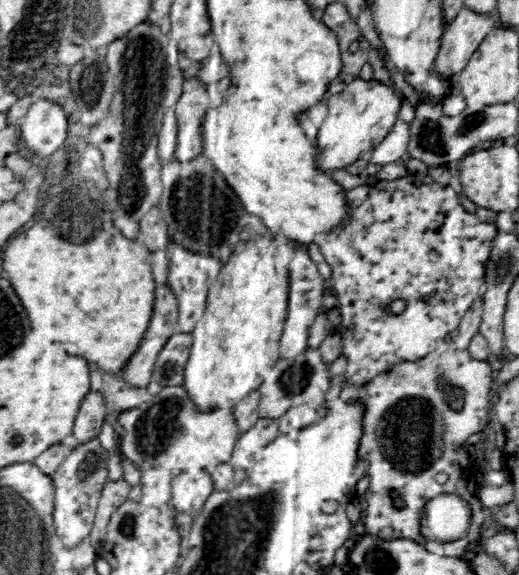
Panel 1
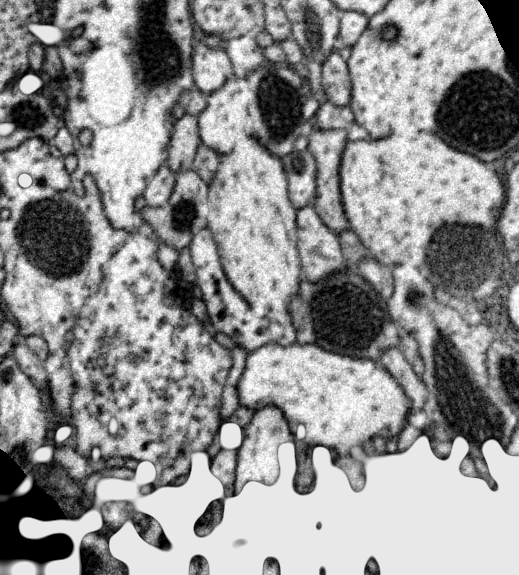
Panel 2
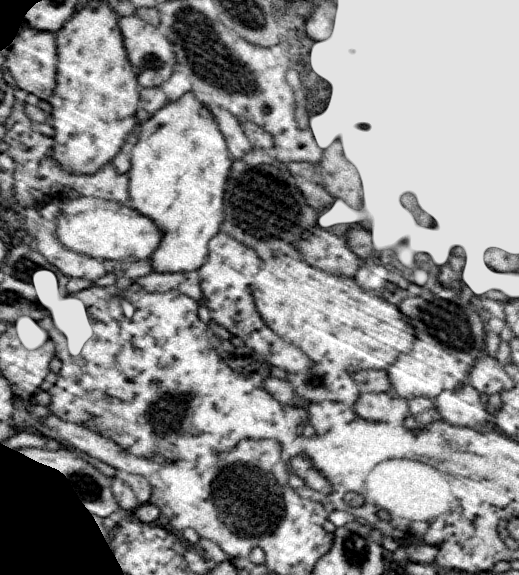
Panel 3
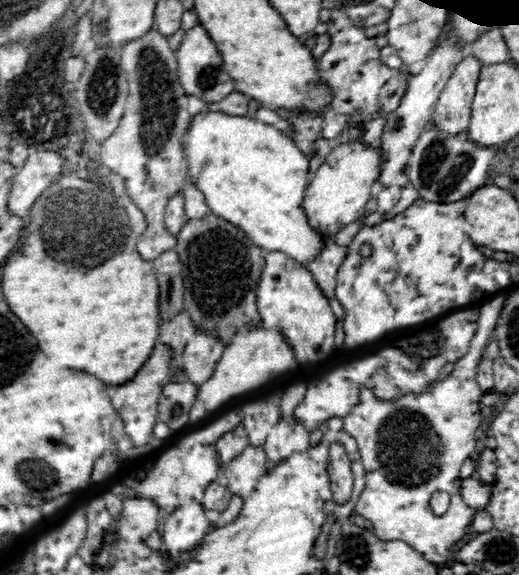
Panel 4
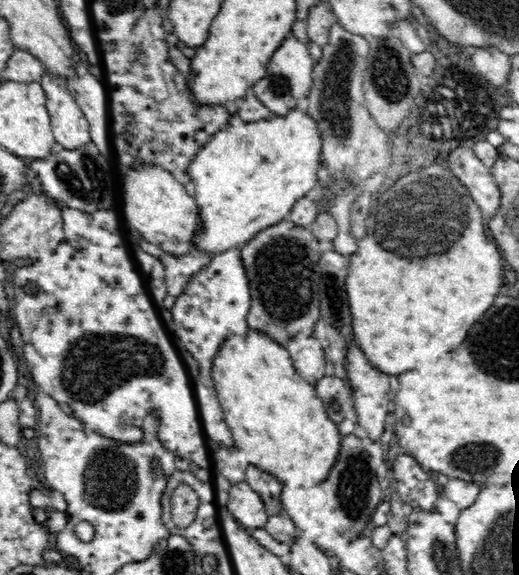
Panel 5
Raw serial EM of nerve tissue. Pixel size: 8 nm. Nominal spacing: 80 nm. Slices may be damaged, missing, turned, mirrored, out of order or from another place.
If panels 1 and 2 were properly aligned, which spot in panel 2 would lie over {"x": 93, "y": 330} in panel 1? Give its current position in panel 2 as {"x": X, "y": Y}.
{"x": 380, "y": 165}

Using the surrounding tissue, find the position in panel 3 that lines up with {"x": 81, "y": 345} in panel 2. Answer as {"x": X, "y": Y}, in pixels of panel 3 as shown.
{"x": 150, "y": 440}

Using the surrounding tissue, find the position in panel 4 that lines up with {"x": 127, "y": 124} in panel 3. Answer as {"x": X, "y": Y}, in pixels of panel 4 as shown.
{"x": 268, "y": 107}

